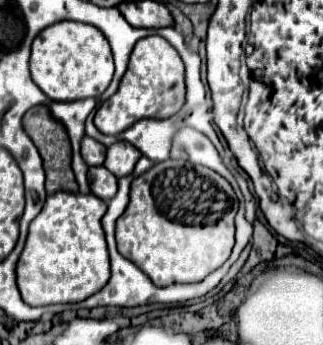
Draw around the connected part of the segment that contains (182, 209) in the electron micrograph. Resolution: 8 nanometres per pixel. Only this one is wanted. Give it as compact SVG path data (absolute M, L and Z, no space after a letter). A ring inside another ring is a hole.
M167 159L155 163L147 173L131 183L129 205L125 213L117 219L115 239L117 249L123 257L133 261L157 287L171 283L195 283L203 281L209 273L221 267L235 243L233 217L237 213L239 201L231 185L215 171L207 167L197 167L181 159Z

